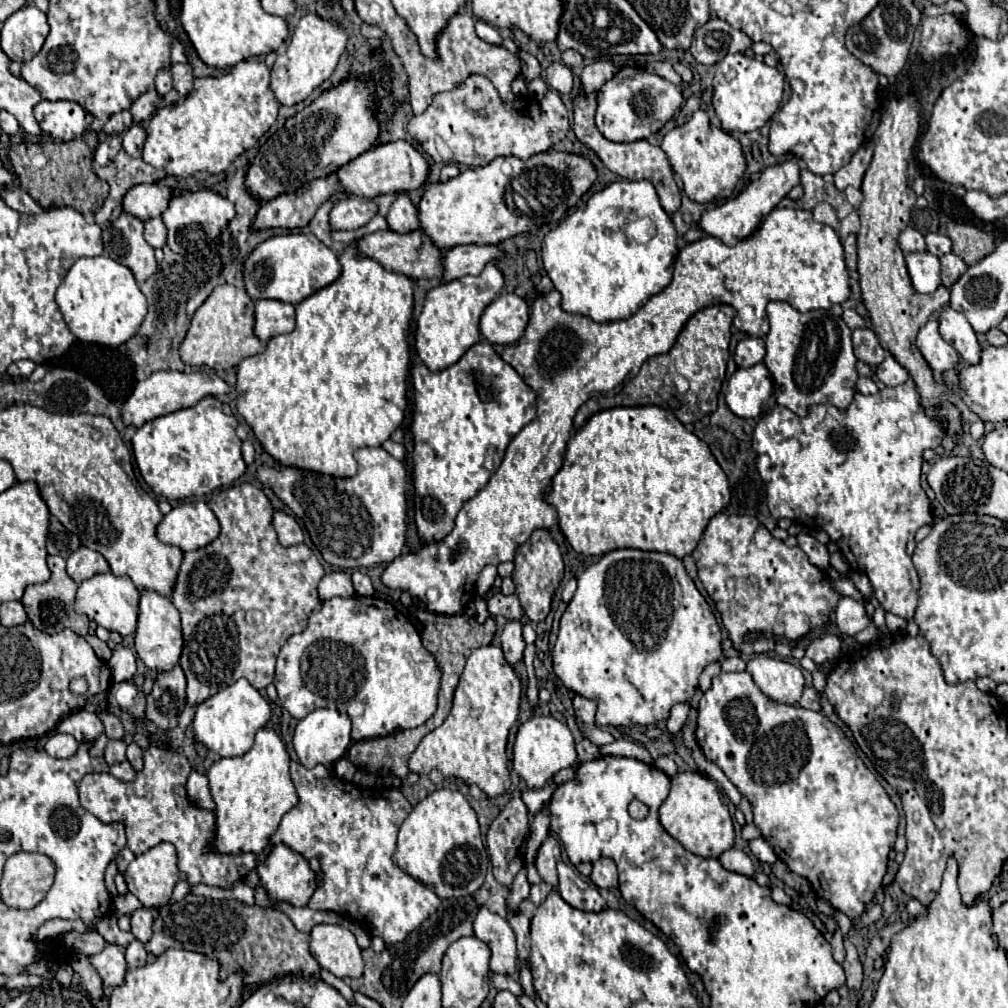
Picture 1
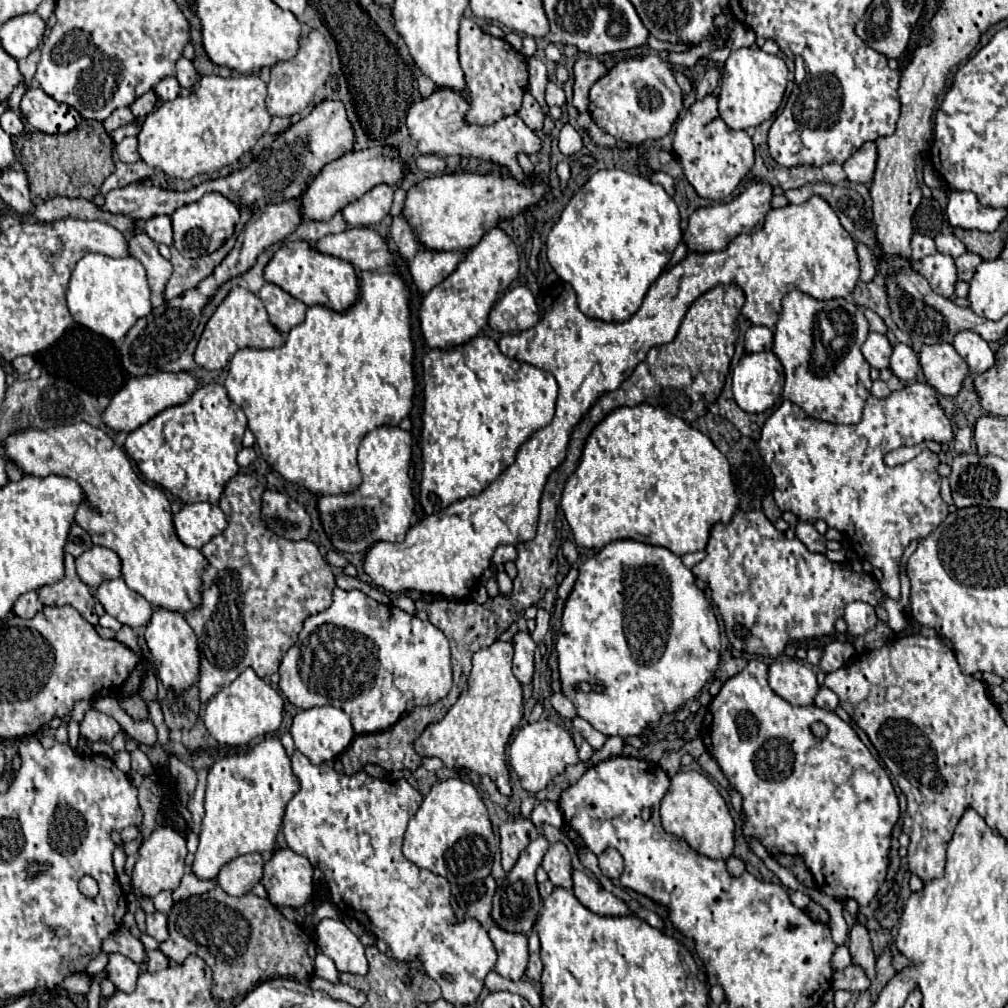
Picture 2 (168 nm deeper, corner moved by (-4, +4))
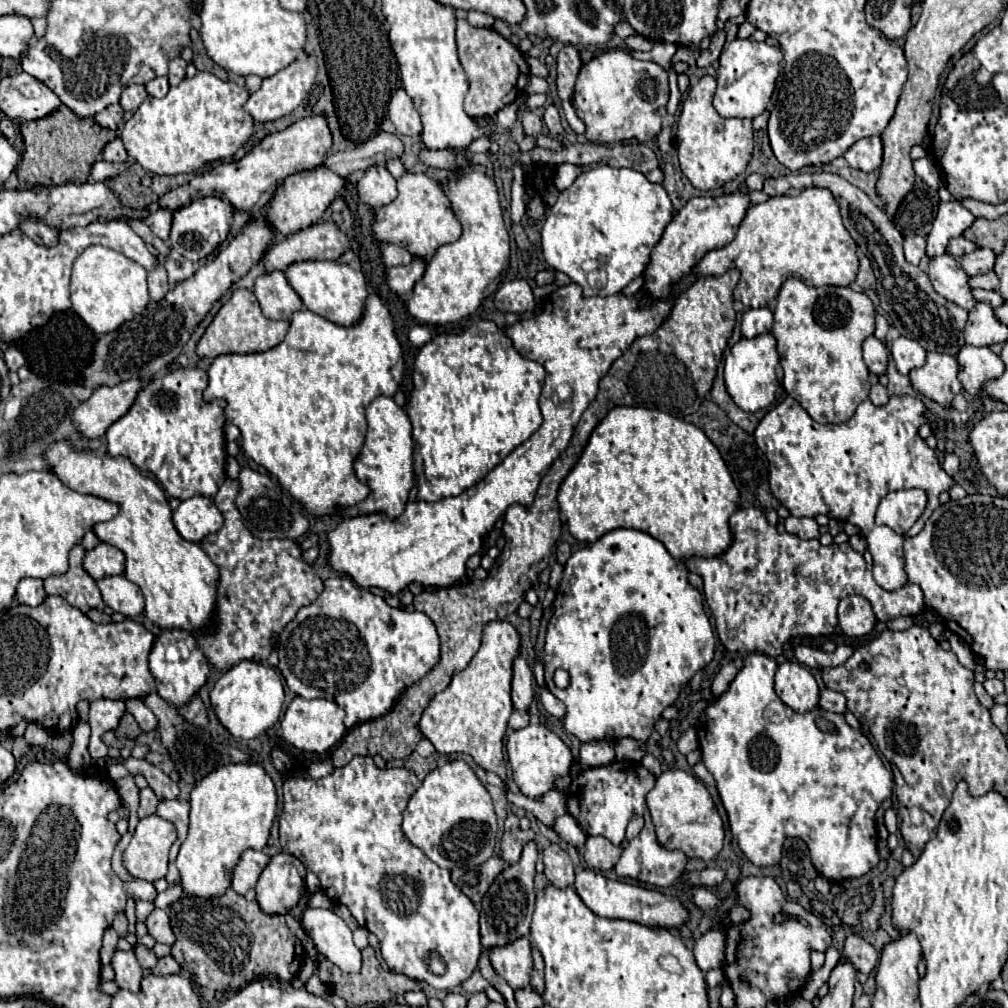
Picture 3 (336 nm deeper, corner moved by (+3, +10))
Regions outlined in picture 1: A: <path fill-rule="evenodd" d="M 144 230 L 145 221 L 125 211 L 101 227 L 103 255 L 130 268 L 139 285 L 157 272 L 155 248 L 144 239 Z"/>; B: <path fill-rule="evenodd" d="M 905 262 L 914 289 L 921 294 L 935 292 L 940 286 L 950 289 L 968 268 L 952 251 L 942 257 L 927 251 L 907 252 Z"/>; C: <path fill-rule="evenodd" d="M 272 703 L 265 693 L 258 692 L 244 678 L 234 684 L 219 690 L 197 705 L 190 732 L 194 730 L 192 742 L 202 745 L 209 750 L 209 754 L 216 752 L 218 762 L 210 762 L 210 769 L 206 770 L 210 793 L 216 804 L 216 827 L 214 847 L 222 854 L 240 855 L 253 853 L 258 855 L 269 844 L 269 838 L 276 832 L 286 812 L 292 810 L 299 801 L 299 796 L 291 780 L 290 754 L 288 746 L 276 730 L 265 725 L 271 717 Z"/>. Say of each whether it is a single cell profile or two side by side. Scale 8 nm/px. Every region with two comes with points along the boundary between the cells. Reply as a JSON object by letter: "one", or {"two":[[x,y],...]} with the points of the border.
{"A":"one","B":{"two":[[939,257],[940,271],[941,285]]},"C":{"two":[[265,726],[254,735],[251,746],[242,755],[238,757],[218,757]]}}

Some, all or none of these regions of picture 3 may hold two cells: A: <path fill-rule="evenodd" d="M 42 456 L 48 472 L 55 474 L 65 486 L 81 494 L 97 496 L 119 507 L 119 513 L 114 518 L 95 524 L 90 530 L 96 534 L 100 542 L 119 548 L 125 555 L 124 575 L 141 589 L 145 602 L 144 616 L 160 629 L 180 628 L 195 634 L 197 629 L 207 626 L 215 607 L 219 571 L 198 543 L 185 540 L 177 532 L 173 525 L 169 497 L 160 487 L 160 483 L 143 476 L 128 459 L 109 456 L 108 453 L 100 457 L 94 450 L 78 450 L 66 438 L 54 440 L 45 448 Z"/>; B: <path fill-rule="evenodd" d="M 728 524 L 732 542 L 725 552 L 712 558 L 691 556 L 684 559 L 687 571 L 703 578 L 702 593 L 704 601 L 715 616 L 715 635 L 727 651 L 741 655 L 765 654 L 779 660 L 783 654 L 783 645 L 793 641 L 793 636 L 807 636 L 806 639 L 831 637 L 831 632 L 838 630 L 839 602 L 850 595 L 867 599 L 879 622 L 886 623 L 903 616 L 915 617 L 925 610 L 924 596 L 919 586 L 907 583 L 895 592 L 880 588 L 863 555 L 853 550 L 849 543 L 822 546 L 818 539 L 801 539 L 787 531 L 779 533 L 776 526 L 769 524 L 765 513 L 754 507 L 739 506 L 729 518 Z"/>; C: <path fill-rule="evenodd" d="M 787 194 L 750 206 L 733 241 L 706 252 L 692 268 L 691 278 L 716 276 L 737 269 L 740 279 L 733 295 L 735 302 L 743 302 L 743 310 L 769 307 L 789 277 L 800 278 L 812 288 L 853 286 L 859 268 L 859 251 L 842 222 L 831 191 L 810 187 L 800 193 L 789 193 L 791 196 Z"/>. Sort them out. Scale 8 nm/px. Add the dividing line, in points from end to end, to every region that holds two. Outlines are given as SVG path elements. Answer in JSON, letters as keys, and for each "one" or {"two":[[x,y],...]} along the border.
{"A":"one","B":"one","C":"one"}

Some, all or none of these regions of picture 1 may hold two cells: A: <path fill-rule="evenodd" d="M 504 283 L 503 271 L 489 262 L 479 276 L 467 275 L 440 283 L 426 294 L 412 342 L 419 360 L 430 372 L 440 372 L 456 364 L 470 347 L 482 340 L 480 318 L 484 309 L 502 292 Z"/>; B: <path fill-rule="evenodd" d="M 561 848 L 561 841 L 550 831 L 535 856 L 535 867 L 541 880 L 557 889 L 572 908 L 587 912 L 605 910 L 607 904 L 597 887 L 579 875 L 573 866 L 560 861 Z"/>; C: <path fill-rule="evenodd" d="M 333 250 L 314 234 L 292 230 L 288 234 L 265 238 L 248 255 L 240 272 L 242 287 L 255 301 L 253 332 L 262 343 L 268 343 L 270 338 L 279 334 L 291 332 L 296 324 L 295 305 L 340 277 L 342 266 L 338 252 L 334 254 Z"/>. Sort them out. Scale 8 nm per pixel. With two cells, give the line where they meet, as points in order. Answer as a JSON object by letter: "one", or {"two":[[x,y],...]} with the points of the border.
{"A":"one","B":{"two":[[559,859],[555,866],[557,888]]},"C":{"two":[[255,301],[257,299],[271,298],[294,305]]}}

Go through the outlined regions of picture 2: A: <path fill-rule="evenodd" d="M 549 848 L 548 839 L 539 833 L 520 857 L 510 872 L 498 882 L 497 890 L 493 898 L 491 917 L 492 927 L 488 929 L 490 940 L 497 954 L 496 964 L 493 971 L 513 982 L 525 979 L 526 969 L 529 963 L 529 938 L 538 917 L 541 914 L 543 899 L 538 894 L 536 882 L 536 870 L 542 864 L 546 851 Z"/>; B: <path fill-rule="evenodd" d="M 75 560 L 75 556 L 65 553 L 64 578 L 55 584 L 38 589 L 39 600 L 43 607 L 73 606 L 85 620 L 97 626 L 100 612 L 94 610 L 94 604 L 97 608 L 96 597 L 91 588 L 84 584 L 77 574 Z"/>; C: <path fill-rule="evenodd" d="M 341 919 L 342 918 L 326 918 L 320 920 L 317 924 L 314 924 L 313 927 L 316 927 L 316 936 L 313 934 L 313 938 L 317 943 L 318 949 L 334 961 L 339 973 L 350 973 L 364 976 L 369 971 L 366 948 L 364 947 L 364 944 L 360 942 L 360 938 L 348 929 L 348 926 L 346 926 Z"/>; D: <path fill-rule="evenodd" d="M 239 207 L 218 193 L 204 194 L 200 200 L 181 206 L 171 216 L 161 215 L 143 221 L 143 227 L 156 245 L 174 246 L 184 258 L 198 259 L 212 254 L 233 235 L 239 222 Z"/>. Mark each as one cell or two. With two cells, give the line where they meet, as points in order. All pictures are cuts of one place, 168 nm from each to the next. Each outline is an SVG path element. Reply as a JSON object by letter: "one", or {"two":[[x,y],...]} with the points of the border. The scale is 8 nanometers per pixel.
{"A":{"two":[[493,924],[495,923],[506,932],[524,933],[527,935]]},"B":"one","C":"one","D":{"two":[[171,216],[172,231],[173,245]]}}

